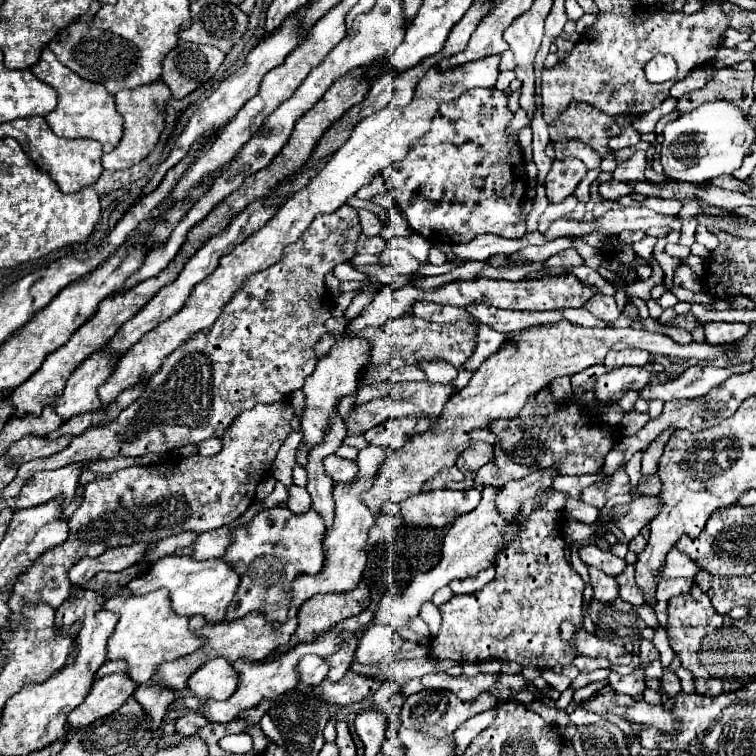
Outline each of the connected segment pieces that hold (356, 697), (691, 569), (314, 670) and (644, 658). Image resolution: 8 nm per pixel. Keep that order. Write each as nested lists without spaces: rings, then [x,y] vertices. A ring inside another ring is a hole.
[[[348,670],[340,682],[330,682],[328,678],[316,688],[316,694],[328,700],[330,704],[352,704],[362,702],[380,688],[378,678],[368,678]]]
[[[672,548],[668,554],[668,564],[664,566],[664,576],[662,578],[694,578],[700,572],[698,562],[690,560],[684,552]]]
[[[304,656],[296,670],[298,670],[298,676],[304,684],[318,686],[328,674],[328,662],[320,656]]]
[[[642,640],[642,644],[640,644],[640,662],[654,662],[654,660],[660,660],[658,650],[654,648],[652,642]]]

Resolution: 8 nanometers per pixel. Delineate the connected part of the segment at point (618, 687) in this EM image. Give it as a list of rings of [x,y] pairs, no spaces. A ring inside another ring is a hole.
[[[640,666],[640,670],[628,674],[628,676],[618,676],[618,674],[610,674],[608,676],[610,680],[610,686],[616,690],[616,692],[622,692],[622,694],[628,694],[632,696],[634,700],[642,700],[642,692],[644,692],[644,666]]]

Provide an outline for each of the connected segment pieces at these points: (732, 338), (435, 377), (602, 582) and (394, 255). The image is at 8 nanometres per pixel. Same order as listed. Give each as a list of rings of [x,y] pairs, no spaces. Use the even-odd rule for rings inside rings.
[[[708,322],[704,326],[706,342],[710,344],[730,344],[746,336],[750,330],[748,324],[728,324],[728,322]]]
[[[440,358],[438,360],[418,360],[416,366],[420,370],[424,370],[426,380],[430,384],[434,384],[434,382],[440,382],[440,384],[454,382],[456,376],[458,376],[458,370],[452,364],[448,364],[446,360],[440,360]]]
[[[588,568],[588,574],[590,574],[590,584],[594,588],[594,598],[604,600],[604,602],[612,602],[618,596],[616,578],[604,574],[598,568]]]
[[[388,248],[382,256],[380,256],[380,264],[394,268],[396,274],[412,274],[420,268],[420,262],[406,250],[396,250],[396,248]]]

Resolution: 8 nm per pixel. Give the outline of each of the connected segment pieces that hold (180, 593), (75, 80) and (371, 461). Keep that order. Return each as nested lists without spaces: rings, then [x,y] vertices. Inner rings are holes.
[[[164,556],[152,564],[144,574],[134,578],[128,588],[132,594],[146,594],[158,588],[168,588],[172,596],[172,608],[182,616],[204,614],[210,622],[222,622],[226,618],[228,604],[234,600],[234,594],[240,584],[240,574],[232,568],[230,562],[222,558],[210,560],[192,560],[190,556]]]
[[[48,48],[42,52],[40,62],[36,66],[32,66],[32,72],[42,82],[50,84],[58,92],[58,106],[54,112],[50,112],[46,116],[46,122],[56,136],[62,136],[62,138],[94,138],[102,144],[104,152],[112,152],[116,148],[116,144],[120,142],[122,132],[124,132],[124,128],[122,128],[124,120],[116,110],[114,96],[108,94],[108,90],[102,84],[80,78],[70,68],[62,66],[56,60],[56,56],[52,54],[52,50],[48,50]]]
[[[368,446],[368,448],[364,448],[364,450],[360,450],[360,454],[358,454],[358,466],[360,466],[360,472],[358,472],[358,476],[354,476],[352,478],[352,482],[356,482],[356,480],[360,480],[360,476],[364,478],[370,478],[370,476],[374,476],[376,472],[378,472],[378,466],[380,466],[380,462],[384,460],[384,448],[376,448],[376,446]]]

